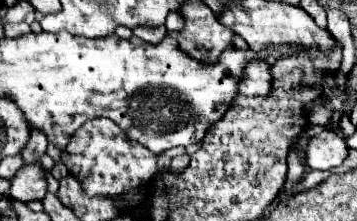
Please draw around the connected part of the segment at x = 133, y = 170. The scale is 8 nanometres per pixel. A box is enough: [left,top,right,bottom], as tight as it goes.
[61,117,157,197]

